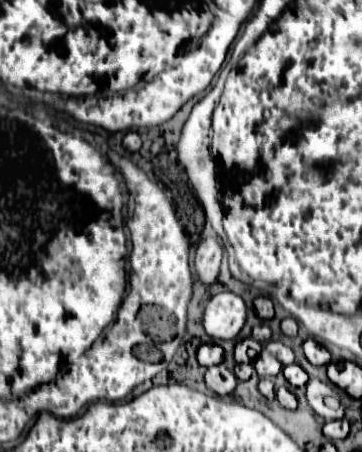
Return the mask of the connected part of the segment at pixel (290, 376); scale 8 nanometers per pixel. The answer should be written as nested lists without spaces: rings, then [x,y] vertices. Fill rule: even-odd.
[[[298,363],[286,365],[286,367],[284,367],[284,377],[288,379],[288,383],[290,383],[292,387],[302,387],[302,385],[306,385],[306,381],[308,381],[306,371],[304,371]]]

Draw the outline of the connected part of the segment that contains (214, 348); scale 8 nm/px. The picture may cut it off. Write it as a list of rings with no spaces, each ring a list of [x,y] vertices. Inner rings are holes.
[[[206,343],[198,349],[198,363],[202,367],[212,367],[212,365],[218,365],[222,363],[222,357],[224,357],[224,349],[220,345],[214,345],[214,343]]]

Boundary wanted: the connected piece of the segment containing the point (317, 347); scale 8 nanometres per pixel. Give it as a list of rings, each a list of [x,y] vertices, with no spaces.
[[[314,339],[304,341],[304,355],[312,365],[328,365],[331,362],[330,351]]]

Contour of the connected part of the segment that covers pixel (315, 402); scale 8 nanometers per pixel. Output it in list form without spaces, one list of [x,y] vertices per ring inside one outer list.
[[[312,379],[306,385],[306,397],[310,407],[324,419],[342,419],[344,417],[344,407],[340,405],[338,391],[332,385],[322,383],[320,379]]]

